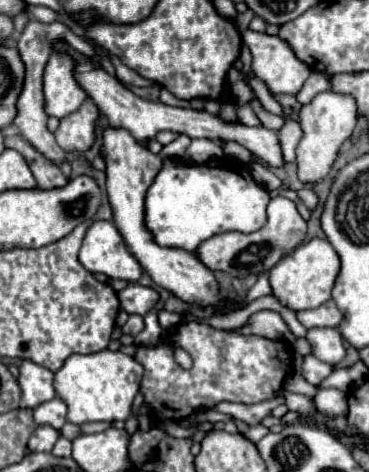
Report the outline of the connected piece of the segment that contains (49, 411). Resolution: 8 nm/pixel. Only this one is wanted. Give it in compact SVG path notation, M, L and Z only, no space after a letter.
M59 397L35 407L35 423L37 425L51 425L55 429L61 429L67 421L65 415L67 415L67 405Z

